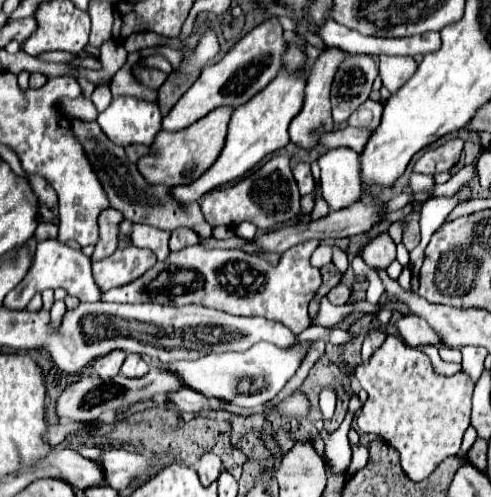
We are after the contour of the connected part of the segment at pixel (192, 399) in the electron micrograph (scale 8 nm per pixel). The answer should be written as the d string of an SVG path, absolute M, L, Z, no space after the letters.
M189 387L179 389L177 393L171 393L169 399L179 407L179 411L183 411L183 413L195 413L195 415L199 415L201 411L209 411L209 409L217 411L217 409L221 409L221 407L227 405L227 401L223 401L223 399L205 397L203 393L197 393L197 391L189 389Z

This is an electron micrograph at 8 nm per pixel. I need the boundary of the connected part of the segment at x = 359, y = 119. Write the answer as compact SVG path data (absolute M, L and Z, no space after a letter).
M367 99L351 117L349 117L349 123L353 127L365 127L369 131L373 131L379 121L381 121L381 111L383 111L383 103L381 101L373 101L373 99Z

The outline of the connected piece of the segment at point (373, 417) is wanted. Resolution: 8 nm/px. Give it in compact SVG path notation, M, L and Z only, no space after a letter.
M389 335L381 349L369 359L369 363L363 363L357 367L357 379L361 387L367 392L368 398L361 407L361 413L357 417L359 431L381 435L387 443L391 443L399 455L401 455L401 467L413 481L423 481L445 457L457 455L461 447L463 433L469 425L471 415L471 393L475 383L469 381L469 377L459 371L449 377L439 377L433 373L429 357L417 349L409 347L401 337Z

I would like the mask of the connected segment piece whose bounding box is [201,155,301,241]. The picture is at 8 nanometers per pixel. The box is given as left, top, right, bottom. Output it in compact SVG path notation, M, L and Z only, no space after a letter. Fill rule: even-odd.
M273 155L263 167L247 175L235 185L223 185L213 191L209 191L201 199L201 209L205 219L209 221L211 227L225 225L225 227L235 227L235 233L245 239L253 239L257 235L257 227L261 231L271 231L281 225L287 225L289 221L295 221L299 215L299 189L293 179L291 167L289 167L289 157L287 155ZM251 221L251 223L249 223ZM255 225L257 227L255 227Z

